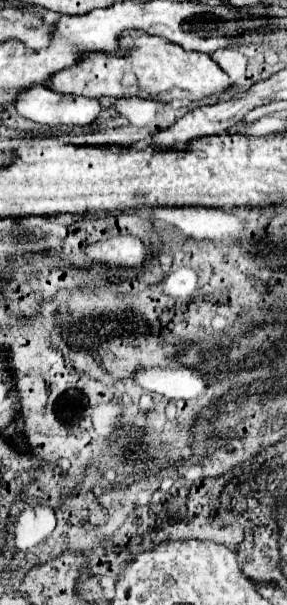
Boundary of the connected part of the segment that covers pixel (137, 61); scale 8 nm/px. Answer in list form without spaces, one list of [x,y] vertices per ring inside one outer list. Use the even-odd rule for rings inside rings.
[[[123,31],[123,35],[119,35],[119,47],[123,47],[121,55],[87,55],[87,59],[79,59],[75,67],[59,71],[59,75],[51,79],[51,87],[47,89],[61,95],[83,97],[137,95],[143,99],[153,99],[165,95],[165,103],[177,99],[201,101],[231,91],[229,77],[219,69],[219,65],[209,55],[185,51],[183,47],[167,39],[145,35],[141,31]]]

